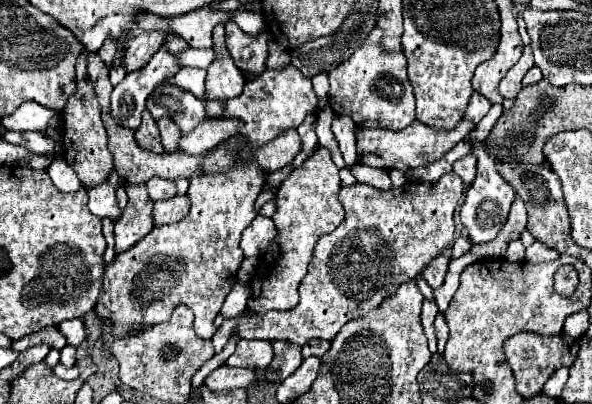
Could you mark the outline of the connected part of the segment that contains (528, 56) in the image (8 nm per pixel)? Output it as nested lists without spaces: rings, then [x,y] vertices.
[[[525,46],[521,60],[501,80],[501,94],[504,99],[514,99],[519,94],[519,90],[523,87],[523,77],[531,66],[533,66],[533,52],[531,52],[531,46]]]

